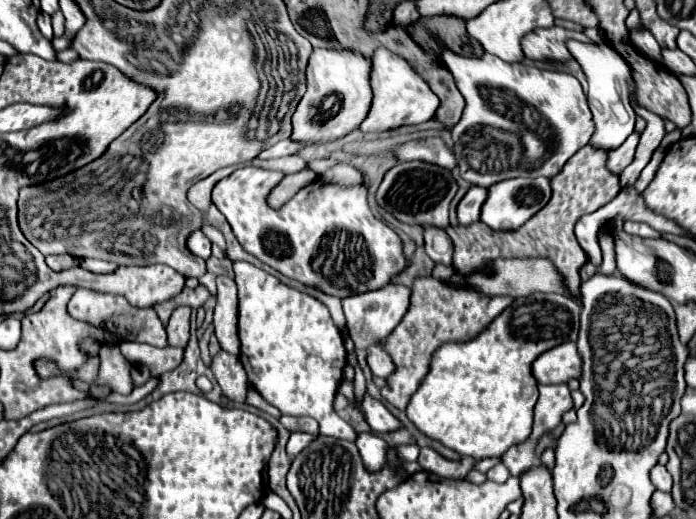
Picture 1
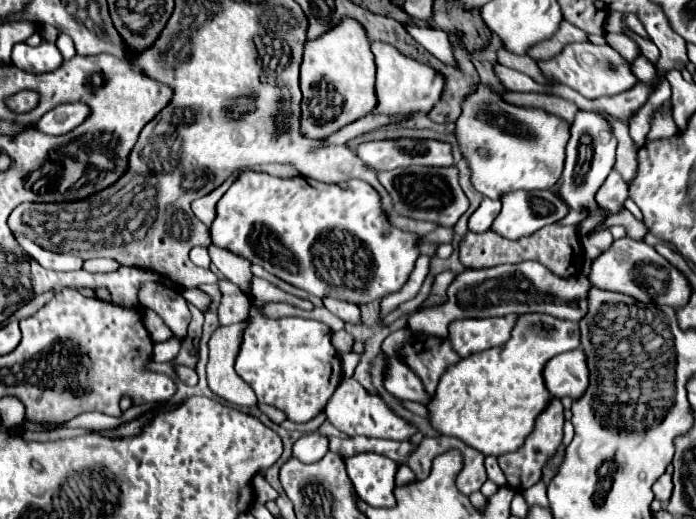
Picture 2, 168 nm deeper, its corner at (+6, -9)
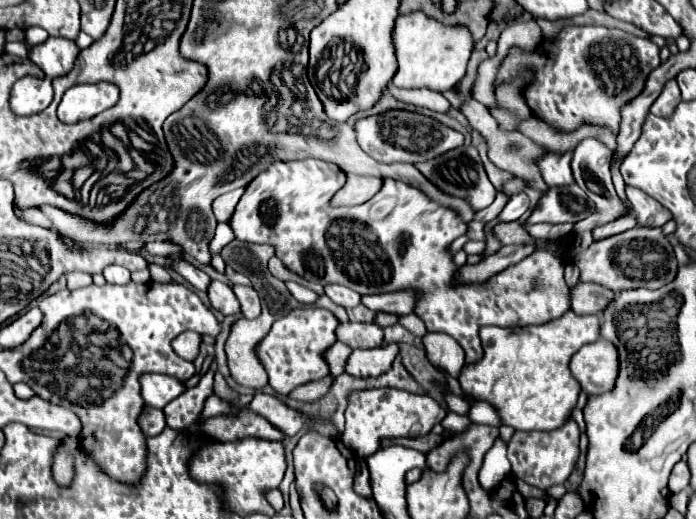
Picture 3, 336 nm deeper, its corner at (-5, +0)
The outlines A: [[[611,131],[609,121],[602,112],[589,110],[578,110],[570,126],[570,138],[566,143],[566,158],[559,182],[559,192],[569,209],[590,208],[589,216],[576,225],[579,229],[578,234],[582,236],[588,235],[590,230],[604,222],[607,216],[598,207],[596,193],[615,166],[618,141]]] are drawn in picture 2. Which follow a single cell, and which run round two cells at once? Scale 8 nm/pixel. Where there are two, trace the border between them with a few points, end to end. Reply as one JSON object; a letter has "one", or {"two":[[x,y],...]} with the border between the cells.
{"A":"one"}

